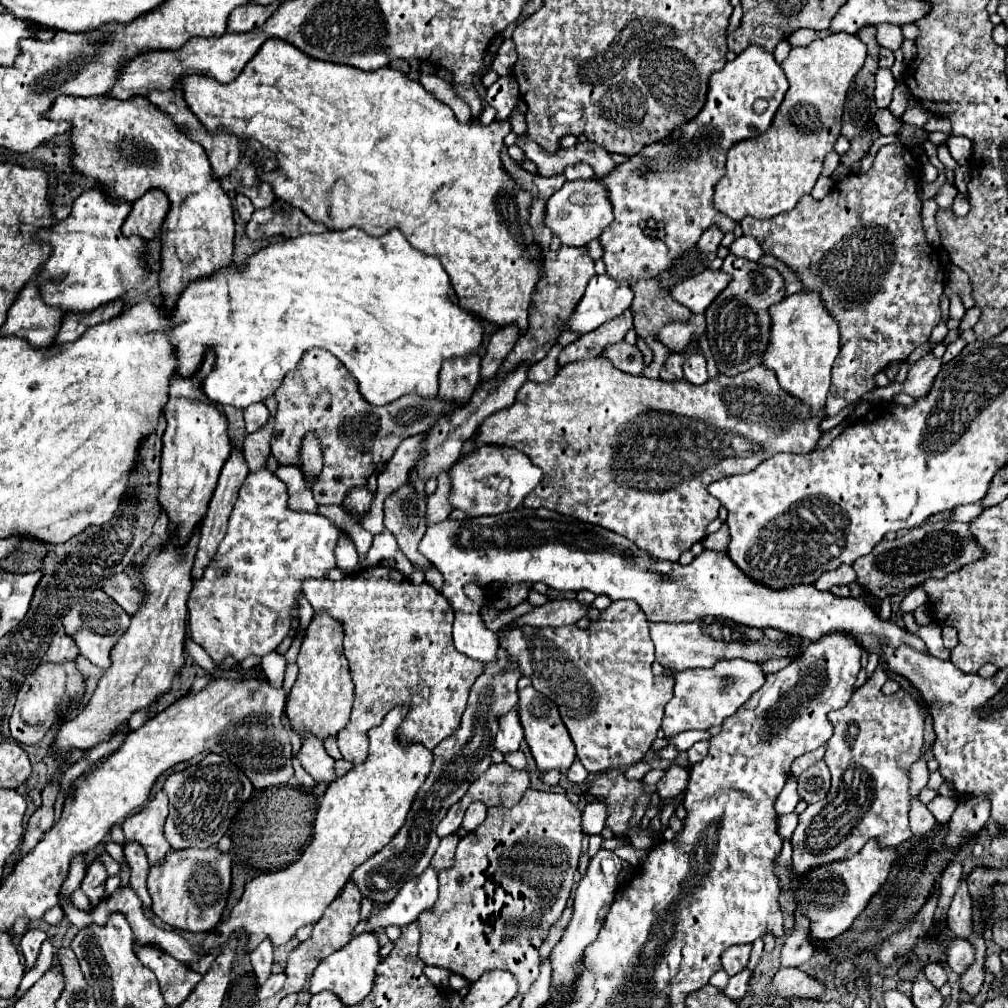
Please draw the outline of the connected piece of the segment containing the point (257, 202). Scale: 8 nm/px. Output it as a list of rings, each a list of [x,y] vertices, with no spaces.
[[[263,183],[263,185],[251,187],[251,189],[247,189],[247,187],[243,187],[243,185],[239,185],[239,187],[235,187],[235,191],[237,191],[237,193],[247,195],[247,197],[251,199],[251,203],[253,203],[253,207],[255,207],[255,209],[269,207],[269,205],[275,201],[275,193],[271,191],[271,185],[269,185],[269,183]]]

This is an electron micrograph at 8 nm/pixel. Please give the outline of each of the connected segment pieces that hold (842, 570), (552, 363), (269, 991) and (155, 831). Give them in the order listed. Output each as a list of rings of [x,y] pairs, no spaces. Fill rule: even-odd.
[[[843,565],[835,571],[827,571],[823,573],[817,581],[815,581],[815,587],[821,589],[821,587],[833,587],[833,585],[849,585],[855,581],[855,571],[851,565]]]
[[[555,345],[549,353],[547,353],[547,357],[543,359],[543,361],[539,361],[539,363],[535,363],[533,367],[531,367],[531,375],[527,375],[527,379],[529,381],[535,381],[535,383],[545,383],[545,381],[551,381],[555,375],[557,375],[557,371],[561,369],[559,367],[559,351],[563,349],[563,345]]]
[[[285,973],[271,975],[271,977],[265,981],[265,985],[259,989],[259,999],[269,999],[269,997],[273,997],[277,991],[281,991],[283,983],[285,983]]]
[[[161,789],[155,793],[151,801],[145,803],[145,807],[139,813],[127,817],[121,825],[125,839],[143,845],[151,865],[163,863],[163,859],[171,853],[171,845],[165,841],[163,835],[165,817],[167,817],[167,793]]]

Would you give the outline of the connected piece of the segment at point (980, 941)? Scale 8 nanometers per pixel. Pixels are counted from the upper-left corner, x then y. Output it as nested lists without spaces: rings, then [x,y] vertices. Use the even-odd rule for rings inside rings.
[[[969,935],[967,939],[971,939],[971,943],[973,943],[973,947],[976,950],[975,961],[961,975],[959,987],[973,997],[973,995],[979,993],[979,989],[981,989],[981,985],[985,981],[985,973],[987,973],[987,967],[985,967],[985,951],[987,951],[987,945],[985,945],[985,939],[981,935]]]

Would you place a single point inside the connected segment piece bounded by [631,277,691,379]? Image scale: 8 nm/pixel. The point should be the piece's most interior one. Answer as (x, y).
(652, 307)

